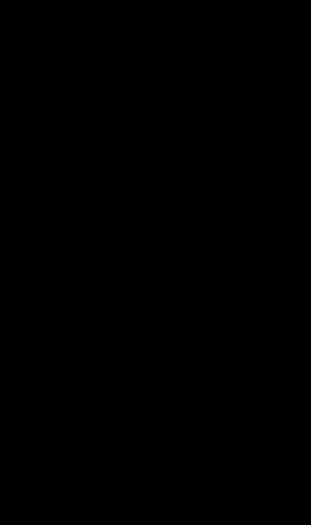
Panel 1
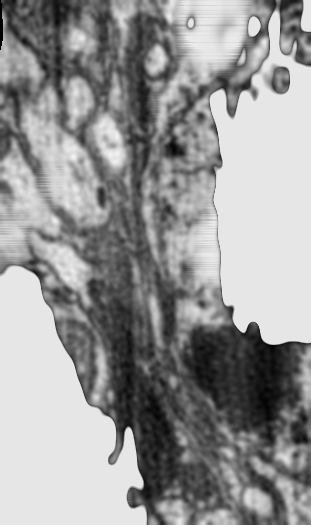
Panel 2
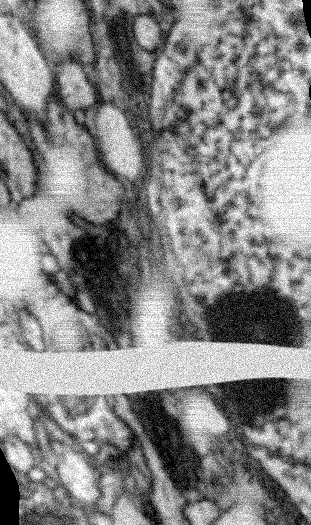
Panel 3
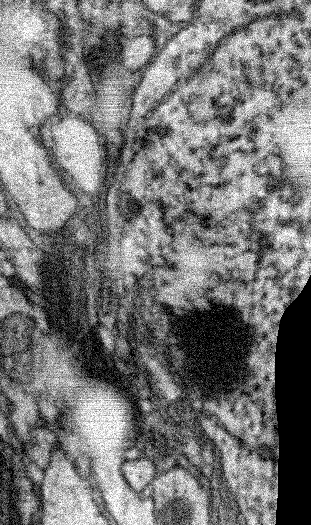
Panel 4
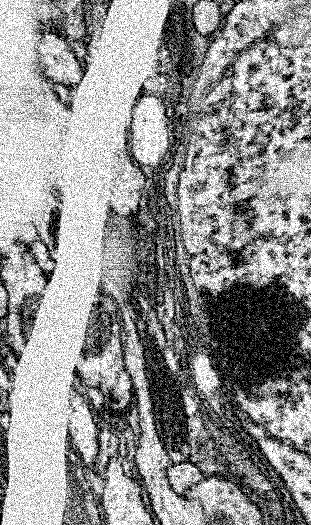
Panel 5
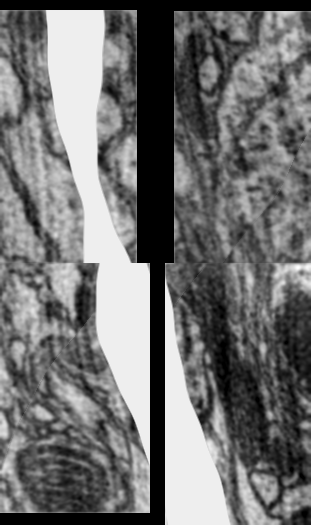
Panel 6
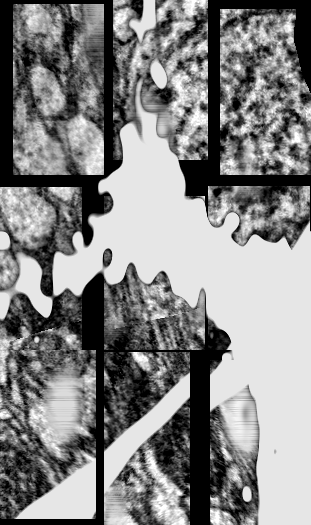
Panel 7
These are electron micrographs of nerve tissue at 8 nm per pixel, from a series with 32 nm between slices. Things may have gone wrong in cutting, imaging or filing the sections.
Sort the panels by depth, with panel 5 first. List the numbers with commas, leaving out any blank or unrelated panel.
5, 3, 7, 4, 6, 2

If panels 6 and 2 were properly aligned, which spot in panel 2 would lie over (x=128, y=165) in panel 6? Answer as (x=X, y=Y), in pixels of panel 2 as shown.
(x=105, y=148)

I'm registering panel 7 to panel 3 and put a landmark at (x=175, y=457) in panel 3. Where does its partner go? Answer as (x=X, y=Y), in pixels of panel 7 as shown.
(x=175, y=448)

